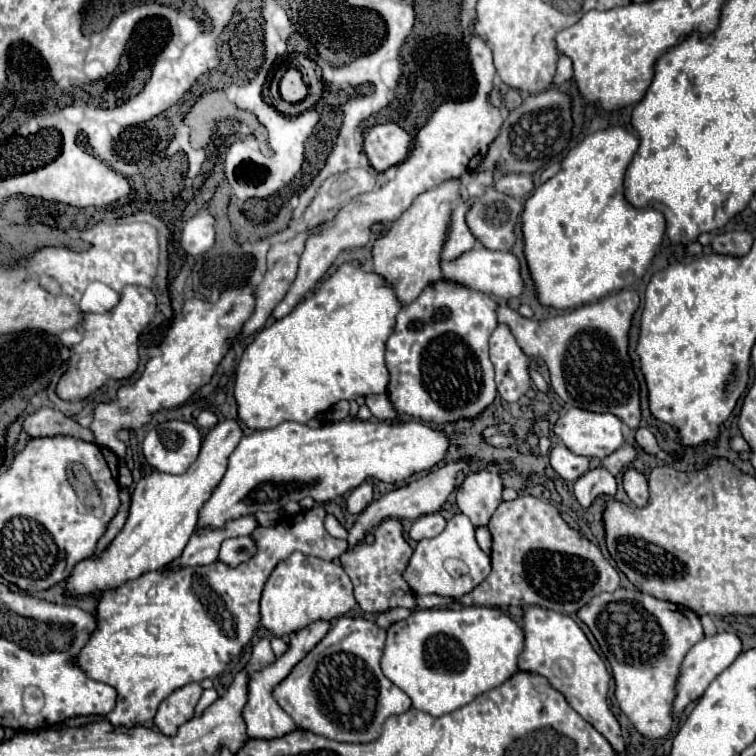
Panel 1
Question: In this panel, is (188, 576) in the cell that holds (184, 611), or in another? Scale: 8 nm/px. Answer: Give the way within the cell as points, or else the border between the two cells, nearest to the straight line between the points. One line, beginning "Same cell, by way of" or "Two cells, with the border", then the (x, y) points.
Same cell, by way of (184, 598)

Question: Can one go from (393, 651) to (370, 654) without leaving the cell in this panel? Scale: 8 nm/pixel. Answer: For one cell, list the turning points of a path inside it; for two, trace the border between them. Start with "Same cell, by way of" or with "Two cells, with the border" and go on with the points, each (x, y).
Two cells, with the border (387, 630), (380, 667), (382, 668), (382, 673), (396, 687), (399, 687), (410, 697), (412, 708)

